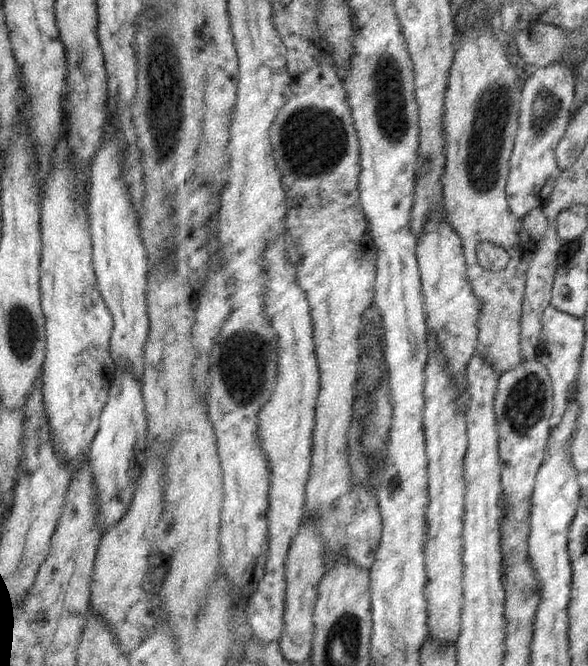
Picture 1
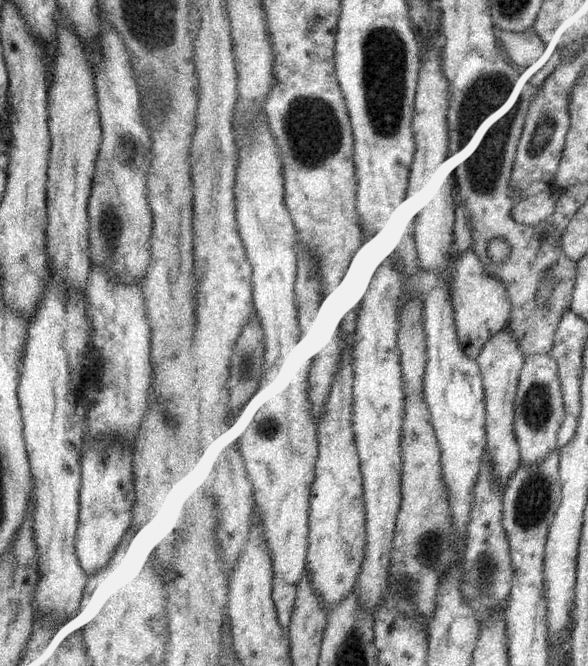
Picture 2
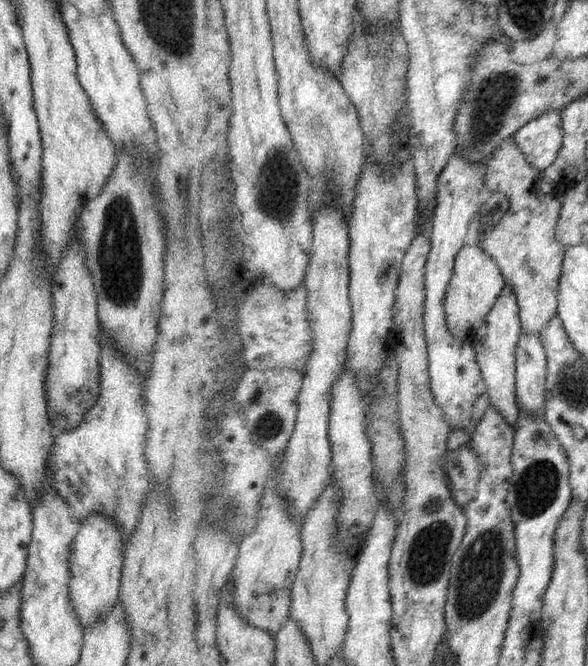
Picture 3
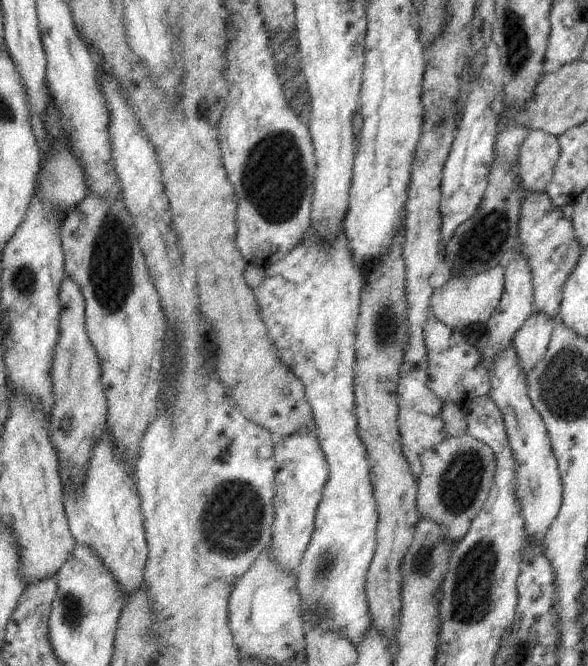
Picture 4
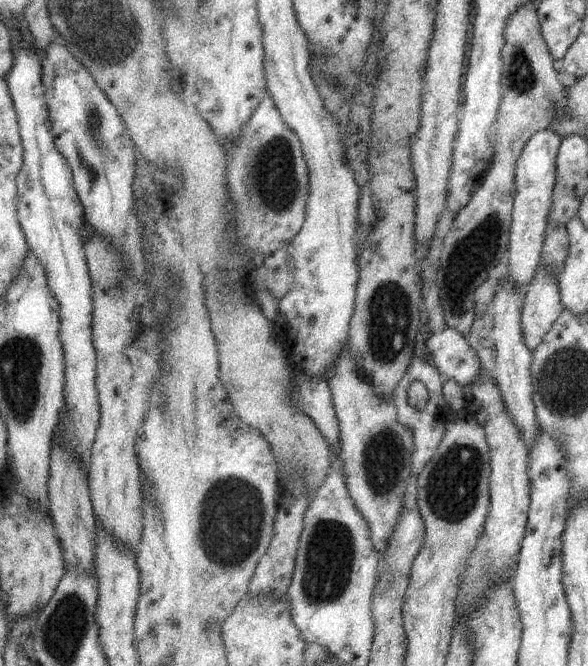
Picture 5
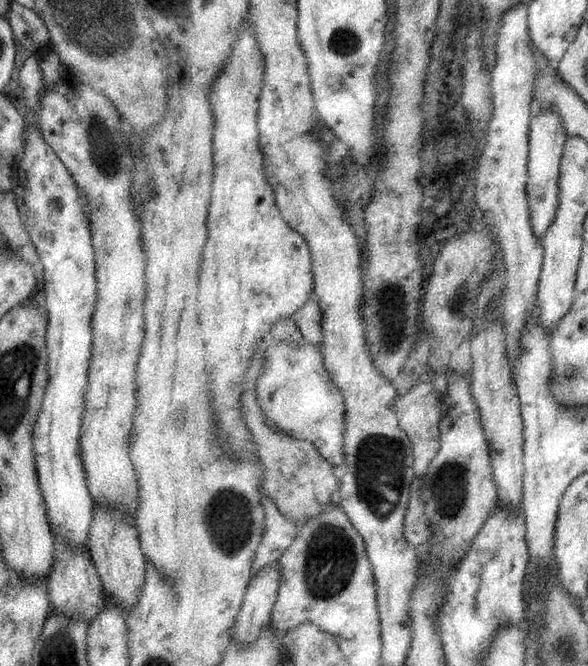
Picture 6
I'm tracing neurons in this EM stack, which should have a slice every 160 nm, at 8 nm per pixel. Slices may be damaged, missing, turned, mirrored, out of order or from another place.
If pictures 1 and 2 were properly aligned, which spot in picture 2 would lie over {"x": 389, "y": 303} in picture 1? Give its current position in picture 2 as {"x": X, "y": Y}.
{"x": 396, "y": 320}

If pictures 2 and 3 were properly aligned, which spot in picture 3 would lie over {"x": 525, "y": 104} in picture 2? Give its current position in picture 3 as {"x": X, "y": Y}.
{"x": 531, "y": 93}

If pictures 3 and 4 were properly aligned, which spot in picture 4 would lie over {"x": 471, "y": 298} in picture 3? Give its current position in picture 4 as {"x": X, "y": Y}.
{"x": 474, "y": 299}

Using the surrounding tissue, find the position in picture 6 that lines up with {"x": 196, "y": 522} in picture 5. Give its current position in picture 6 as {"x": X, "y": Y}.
{"x": 199, "y": 518}

